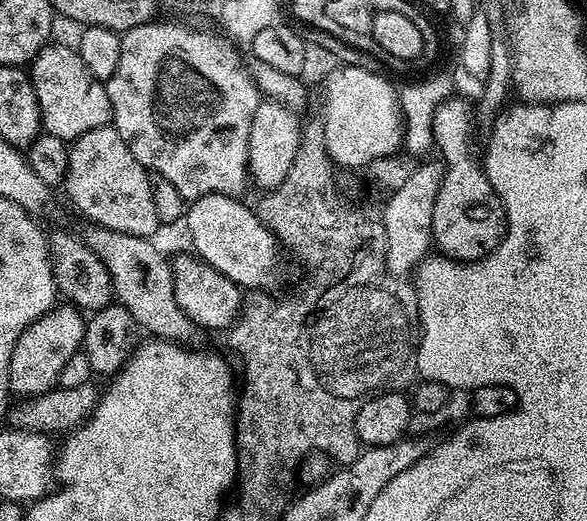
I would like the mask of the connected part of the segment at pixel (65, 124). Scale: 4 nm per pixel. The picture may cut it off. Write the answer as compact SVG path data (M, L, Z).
M53 42L47 43L46 47L38 51L37 56L34 57L29 65L28 75L30 85L36 90L36 102L40 106L42 127L45 135L73 142L84 134L88 134L88 130L104 128L111 123L112 106L106 93L105 83L97 80L92 74L92 70L88 70L88 66L84 66L84 58L80 58L78 50L68 49Z

